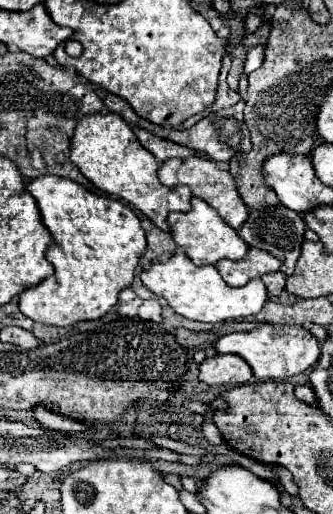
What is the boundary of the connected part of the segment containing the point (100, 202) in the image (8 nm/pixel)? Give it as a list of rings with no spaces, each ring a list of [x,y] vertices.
[[[41,175],[33,179],[27,185],[27,191],[35,197],[41,211],[41,219],[55,239],[55,243],[45,254],[46,259],[55,267],[55,273],[19,295],[21,313],[33,321],[59,327],[75,325],[85,319],[101,319],[117,303],[119,291],[133,283],[133,273],[139,263],[139,257],[145,255],[145,231],[141,229],[137,215],[117,199],[95,195],[85,187],[77,185],[75,181],[61,179],[55,175]]]

